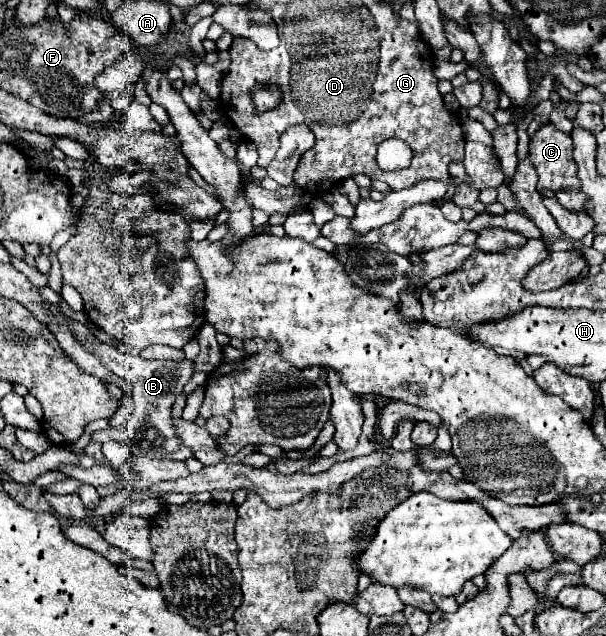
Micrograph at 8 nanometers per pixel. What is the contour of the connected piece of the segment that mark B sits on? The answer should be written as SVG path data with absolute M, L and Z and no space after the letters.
M91 344L85 346L89 352L101 358L101 362L119 378L125 378L133 386L133 400L135 408L125 426L119 428L107 428L93 434L93 440L97 442L121 442L129 448L131 456L149 456L149 458L169 458L179 448L179 436L175 434L175 426L171 422L171 406L177 398L177 394L183 392L183 386L193 378L195 374L195 362L183 360L183 362L167 362L167 360L145 360L141 356L123 354L111 344Z

